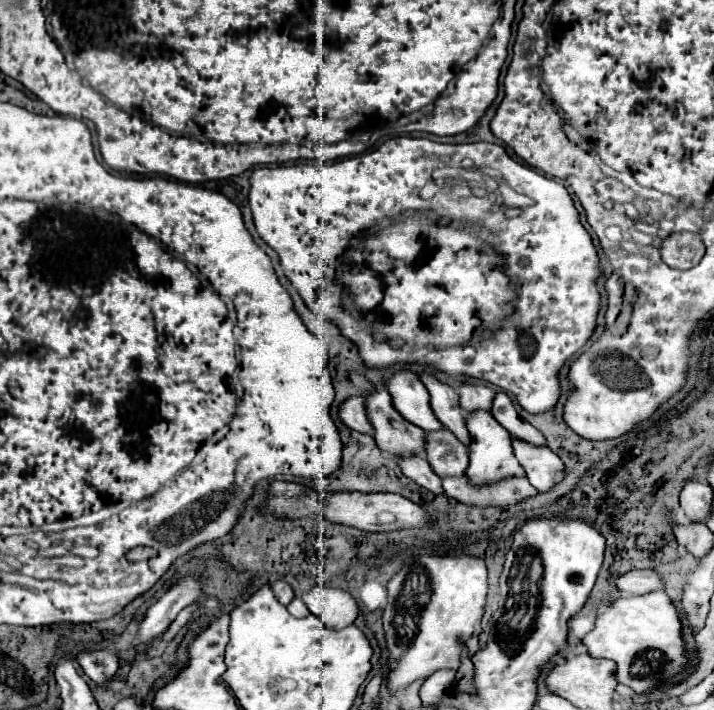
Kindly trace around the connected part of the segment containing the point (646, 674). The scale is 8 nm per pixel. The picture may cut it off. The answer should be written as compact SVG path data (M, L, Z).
M664 590L644 596L618 598L606 614L596 618L596 626L582 640L590 656L616 662L616 678L620 684L644 694L656 686L670 686L672 678L682 674L688 664L686 642L682 638L684 624Z

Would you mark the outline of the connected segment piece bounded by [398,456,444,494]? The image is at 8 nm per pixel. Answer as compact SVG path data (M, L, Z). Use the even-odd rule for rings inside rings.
M406 456L402 460L398 460L398 464L402 466L402 472L412 478L414 482L418 482L418 486L434 492L434 494L444 494L442 488L442 480L440 476L434 474L434 470L430 468L430 464L420 458L420 456Z

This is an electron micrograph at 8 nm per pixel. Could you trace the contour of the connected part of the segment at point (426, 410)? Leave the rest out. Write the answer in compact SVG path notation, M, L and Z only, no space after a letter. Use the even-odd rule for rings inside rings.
M400 370L396 372L388 382L388 392L392 396L394 408L414 426L434 432L442 430L444 426L438 422L430 408L430 394L420 382L420 378L414 372Z

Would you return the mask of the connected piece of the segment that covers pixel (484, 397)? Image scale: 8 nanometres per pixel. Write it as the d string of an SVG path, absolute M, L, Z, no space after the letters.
M462 386L458 390L458 394L460 394L460 406L466 412L490 410L492 408L492 400L496 396L496 392L486 388L486 386Z

